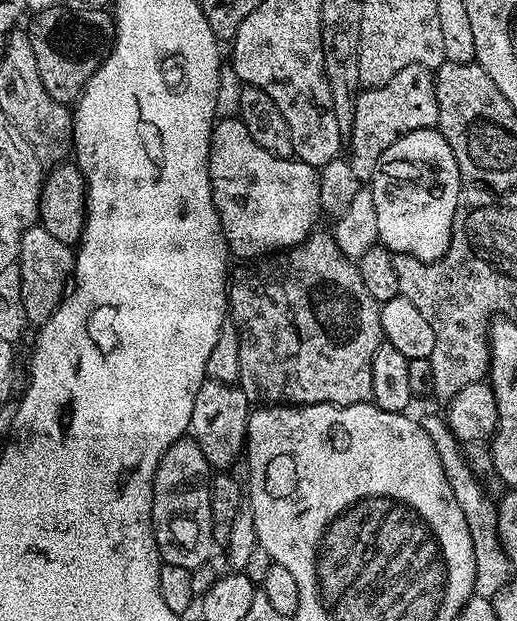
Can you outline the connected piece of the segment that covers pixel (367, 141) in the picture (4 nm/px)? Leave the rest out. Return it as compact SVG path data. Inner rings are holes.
M423 62L410 64L405 66L405 70L393 74L389 82L376 88L364 87L355 97L349 148L351 144L351 152L356 156L356 161L374 162L381 154L385 154L385 150L389 150L389 146L393 146L393 142L397 142L405 134L413 130L435 128L438 123L439 107L432 69Z

